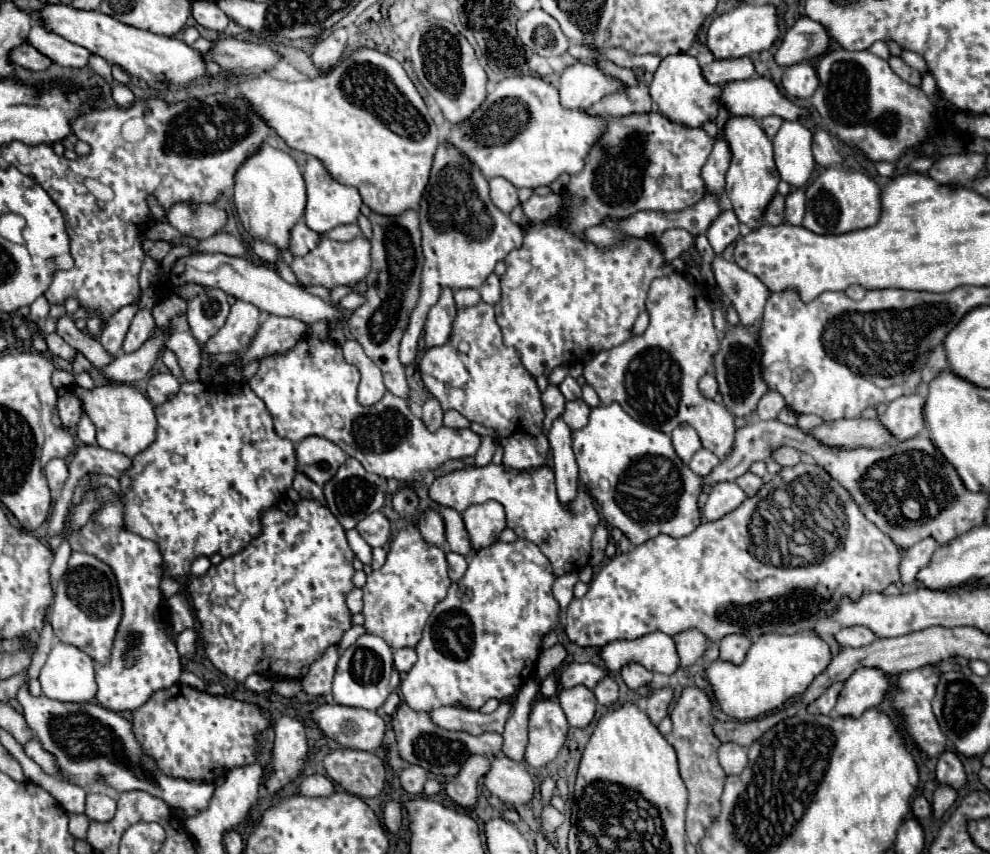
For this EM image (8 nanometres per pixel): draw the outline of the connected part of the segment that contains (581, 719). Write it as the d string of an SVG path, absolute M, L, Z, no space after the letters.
M576 685L572 689L562 689L558 693L558 703L566 713L568 725L572 725L572 727L586 727L594 719L596 697L584 685Z

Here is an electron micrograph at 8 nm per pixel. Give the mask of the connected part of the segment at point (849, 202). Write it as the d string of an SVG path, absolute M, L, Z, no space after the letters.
M832 165L806 187L806 217L802 225L818 235L842 235L876 225L880 211L880 187L874 179L856 169Z

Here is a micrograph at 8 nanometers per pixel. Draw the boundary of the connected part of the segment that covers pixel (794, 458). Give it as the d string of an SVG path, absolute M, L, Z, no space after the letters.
M780 447L772 453L772 459L780 465L780 467L794 467L796 463L800 463L800 453L792 447Z

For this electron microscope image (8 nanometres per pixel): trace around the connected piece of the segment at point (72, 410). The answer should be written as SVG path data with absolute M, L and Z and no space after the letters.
M64 395L58 399L58 409L60 409L60 419L64 427L74 429L82 415L82 401L76 395Z

